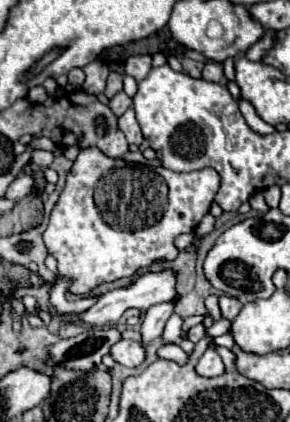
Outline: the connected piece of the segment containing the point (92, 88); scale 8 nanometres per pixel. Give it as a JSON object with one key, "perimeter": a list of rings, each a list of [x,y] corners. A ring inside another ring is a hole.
{"perimeter":[[[94,60],[94,62],[86,64],[82,70],[86,74],[86,80],[82,84],[82,90],[88,92],[88,94],[94,94],[94,96],[102,94],[104,92],[104,86],[106,86],[106,78],[110,74],[108,66],[104,62],[100,62],[100,60]]]}

